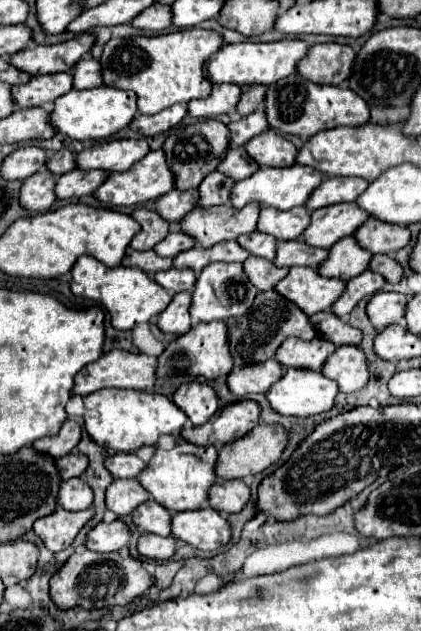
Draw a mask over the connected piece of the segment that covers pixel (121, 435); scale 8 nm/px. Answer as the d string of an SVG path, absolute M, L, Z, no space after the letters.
M100 389L84 397L84 427L94 443L118 453L136 451L142 445L154 445L160 435L180 431L186 423L184 413L174 403L158 393L146 391L122 391L122 389Z

